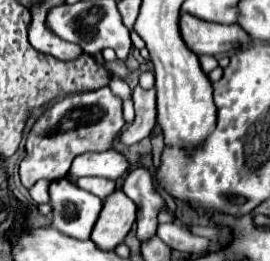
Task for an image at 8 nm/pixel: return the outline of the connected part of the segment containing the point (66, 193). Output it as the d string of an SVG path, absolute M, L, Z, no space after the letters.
M68 179L52 181L48 193L52 203L52 227L74 239L90 239L102 209L102 199L74 187Z

